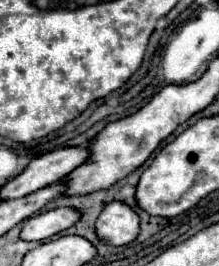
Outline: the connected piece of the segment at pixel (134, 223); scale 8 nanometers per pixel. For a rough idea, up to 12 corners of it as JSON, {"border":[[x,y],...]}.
{"border":[[109,202],[95,230],[105,244],[125,246],[139,236],[139,216]]}

